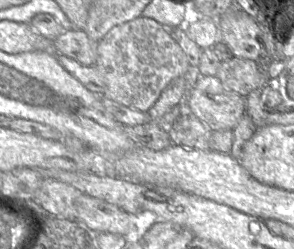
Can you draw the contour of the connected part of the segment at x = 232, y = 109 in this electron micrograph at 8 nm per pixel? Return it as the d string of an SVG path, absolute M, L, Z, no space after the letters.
M200 76L185 98L185 109L211 131L233 130L246 113L245 98L227 89L216 76Z

